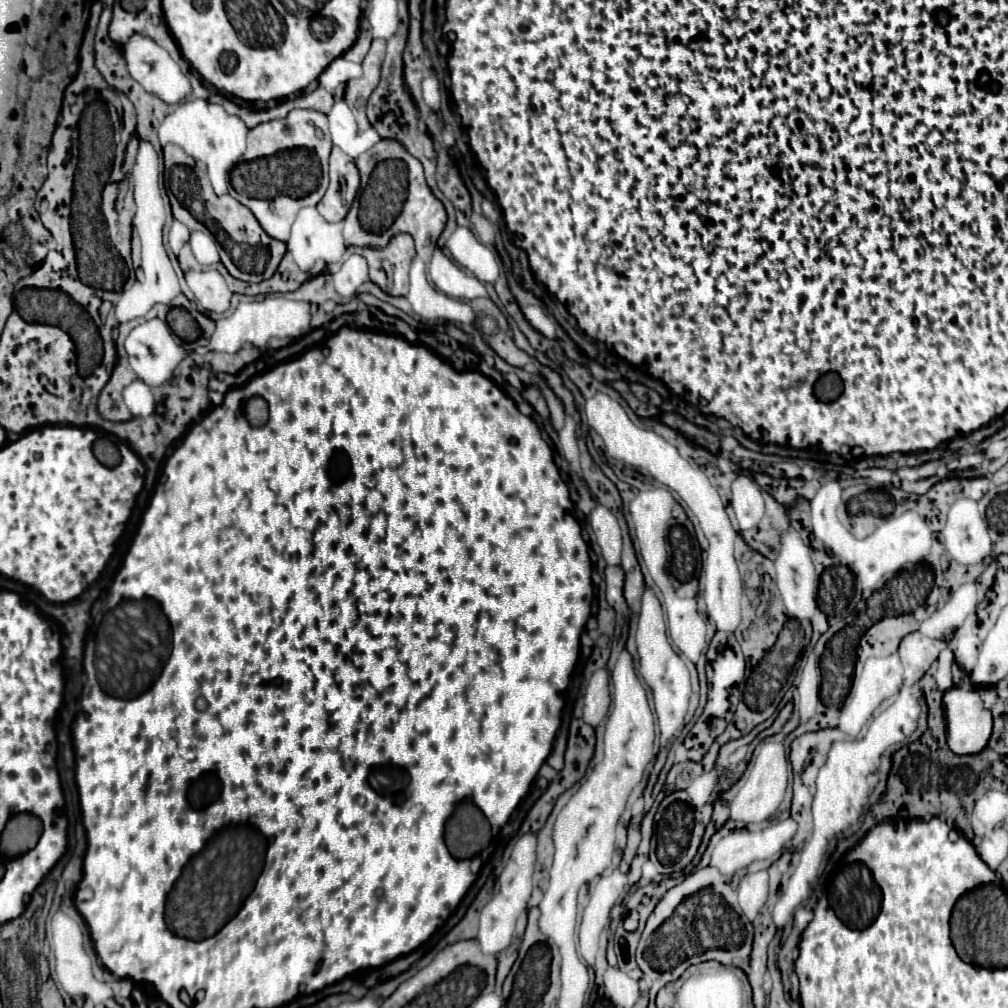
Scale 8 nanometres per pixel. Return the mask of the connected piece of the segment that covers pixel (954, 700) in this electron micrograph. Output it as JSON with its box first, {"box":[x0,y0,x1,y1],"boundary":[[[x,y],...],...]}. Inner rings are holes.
{"box":[943,687,993,755],"boundary":[[[951,687],[943,695],[943,709],[945,709],[945,721],[947,721],[947,745],[957,755],[973,755],[979,753],[991,735],[993,717],[991,711],[983,705],[979,693],[975,689],[961,689]]]}

